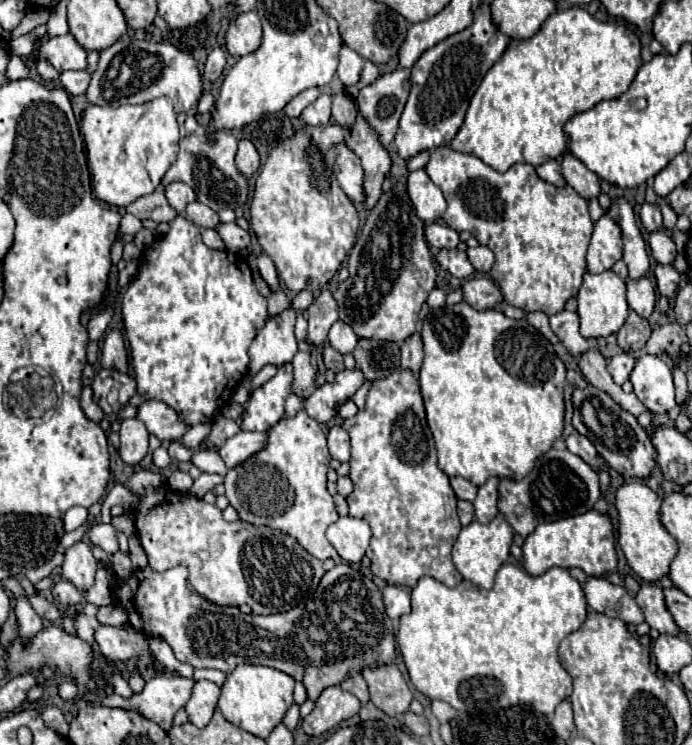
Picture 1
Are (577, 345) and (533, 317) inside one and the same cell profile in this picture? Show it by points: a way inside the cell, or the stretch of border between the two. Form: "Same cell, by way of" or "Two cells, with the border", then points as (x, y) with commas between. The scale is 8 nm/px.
Two cells, with the border (549, 317), (551, 329), (554, 331), (554, 334), (558, 337), (559, 342)

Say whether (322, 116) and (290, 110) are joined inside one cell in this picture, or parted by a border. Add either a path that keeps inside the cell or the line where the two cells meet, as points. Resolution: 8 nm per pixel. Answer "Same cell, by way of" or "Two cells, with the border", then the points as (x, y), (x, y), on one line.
Two cells, with the border (298, 118), (302, 110), (308, 104), (312, 104), (323, 91)

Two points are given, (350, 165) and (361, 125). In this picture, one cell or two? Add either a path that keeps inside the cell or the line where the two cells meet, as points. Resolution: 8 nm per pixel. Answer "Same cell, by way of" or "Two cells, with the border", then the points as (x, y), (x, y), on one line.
Two cells, with the border (346, 140), (348, 148), (360, 159), (364, 171), (363, 189), (365, 200), (363, 203)

